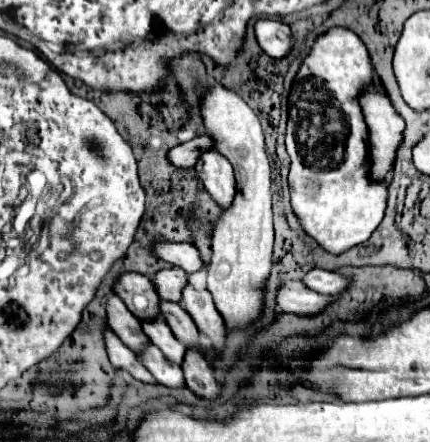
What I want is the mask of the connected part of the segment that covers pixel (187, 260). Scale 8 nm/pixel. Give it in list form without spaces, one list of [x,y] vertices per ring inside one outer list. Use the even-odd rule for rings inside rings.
[[[155,241],[151,245],[151,253],[157,259],[169,261],[171,265],[177,265],[185,269],[187,273],[195,273],[203,267],[197,249],[191,243],[171,243],[171,241]]]

